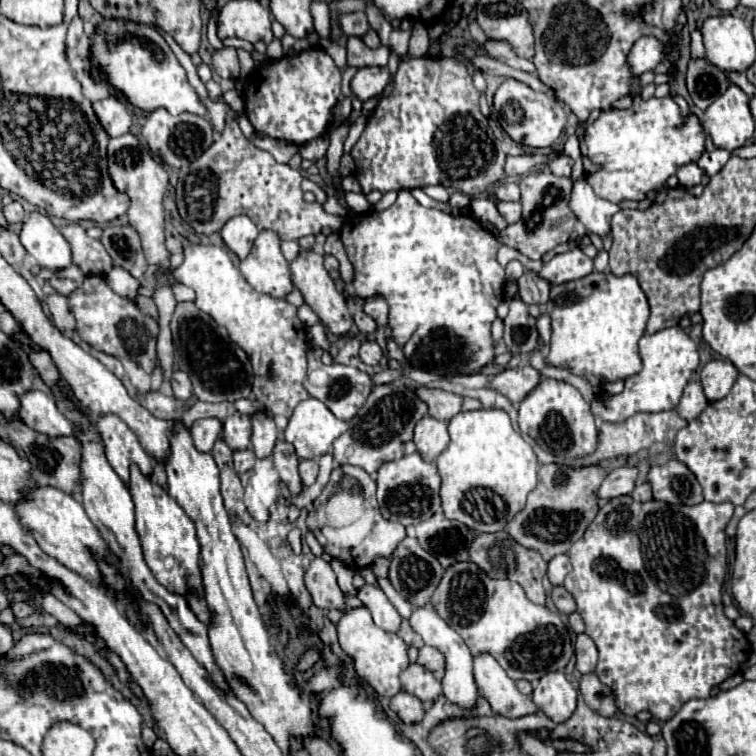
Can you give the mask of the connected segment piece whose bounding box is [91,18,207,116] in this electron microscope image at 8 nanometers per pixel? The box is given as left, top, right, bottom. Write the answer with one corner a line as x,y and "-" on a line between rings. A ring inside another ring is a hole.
105,18
91,38
93,60
101,66
109,82
121,90
127,100
151,112
155,108
165,108
173,116
181,112
191,112
197,116
207,116
207,106
199,98
197,90
189,84
185,68
179,64
163,36
147,24
135,24
129,20

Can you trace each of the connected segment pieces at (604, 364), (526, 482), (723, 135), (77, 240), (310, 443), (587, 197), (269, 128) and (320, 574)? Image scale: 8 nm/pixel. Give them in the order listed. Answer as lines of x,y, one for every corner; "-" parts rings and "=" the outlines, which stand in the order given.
593,272
591,276
571,280
565,284
551,286
547,310
543,306
543,312
551,318
551,344
547,362
557,368
567,368
569,372
587,378
593,386
599,386
603,382
615,382
625,380
627,376
633,376
641,368
641,358
637,352
637,342
645,334
645,324
649,320
649,304
647,298
635,280
635,276
615,276
615,274
601,274
=
475,410
459,412
449,420
449,446
437,456
437,468
441,474
441,500
449,520
459,520
475,532
499,532
507,522
525,508
527,494
537,486
537,456
533,448
511,426
507,412
503,410
=
735,84
727,88
703,114
703,128
717,148
735,150
753,138
755,118
749,108
749,96
=
67,224
65,228
61,228
61,234
69,242
73,262
83,270
83,274
107,276
111,272
111,256
99,240
87,236
85,228
81,228
79,224
=
307,398
293,410
283,438
295,446
299,458
317,458
327,454
345,430
347,422
335,418
321,400
=
579,178
573,182
571,190
571,200
569,208
577,216
577,220
593,234
597,236
607,236
611,230
611,216
621,210
619,204
609,202
605,198
599,198
593,190
593,186
585,180
=
313,46
299,52
297,56
283,56
281,60
269,62
267,72
257,72
255,78
247,80
243,96
245,96
245,116
249,118
257,136
285,140
301,146
315,138
321,138
327,132
331,112
341,98
341,72
333,64
333,58
323,48
=
313,558
305,570
305,586
313,596
313,604
319,608
345,608
343,592
337,586
337,578
329,562
323,558

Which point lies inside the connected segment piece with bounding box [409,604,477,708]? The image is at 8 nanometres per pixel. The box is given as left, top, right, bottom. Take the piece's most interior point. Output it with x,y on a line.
459,687

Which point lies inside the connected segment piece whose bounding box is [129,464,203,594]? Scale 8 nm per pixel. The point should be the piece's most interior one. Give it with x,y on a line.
167,535

